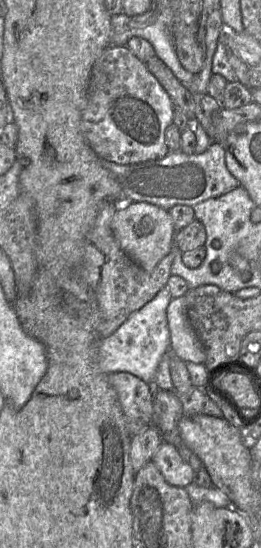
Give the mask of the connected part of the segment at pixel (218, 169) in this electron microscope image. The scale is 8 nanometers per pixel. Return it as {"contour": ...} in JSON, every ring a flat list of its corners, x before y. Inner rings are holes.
{"contour":[[212,143,201,154,169,152,165,157,137,164,120,165,101,159,102,165,116,178,123,198,132,202,147,202,169,211,175,205,194,205,224,195,240,186,225,163,225,147]]}

